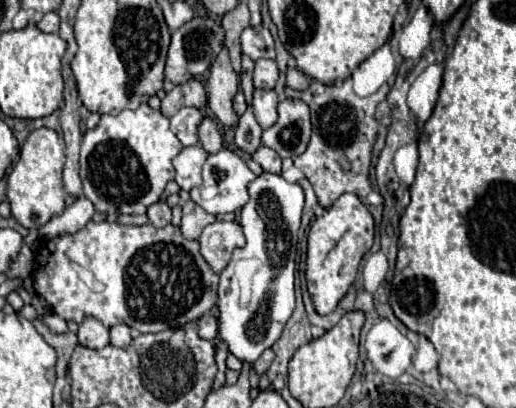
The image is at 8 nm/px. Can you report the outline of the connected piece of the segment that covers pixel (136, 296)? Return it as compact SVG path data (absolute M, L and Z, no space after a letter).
M89 222L75 234L41 242L39 248L41 252L37 250L33 268L35 290L47 300L53 312L77 324L83 322L85 316L95 316L107 326L123 322L137 332L163 332L199 320L217 304L219 274L215 274L201 256L199 242L185 240L181 230L173 224L153 228L151 224L121 226L117 222Z

